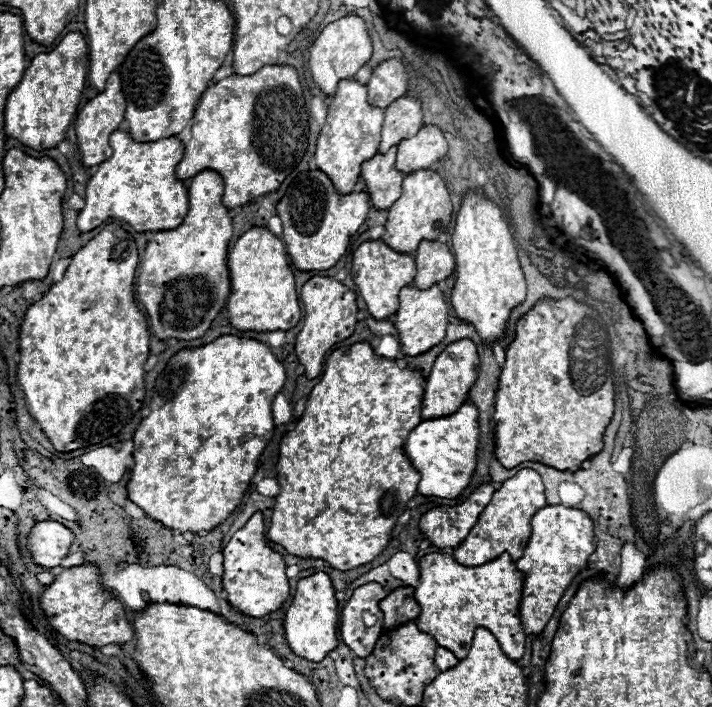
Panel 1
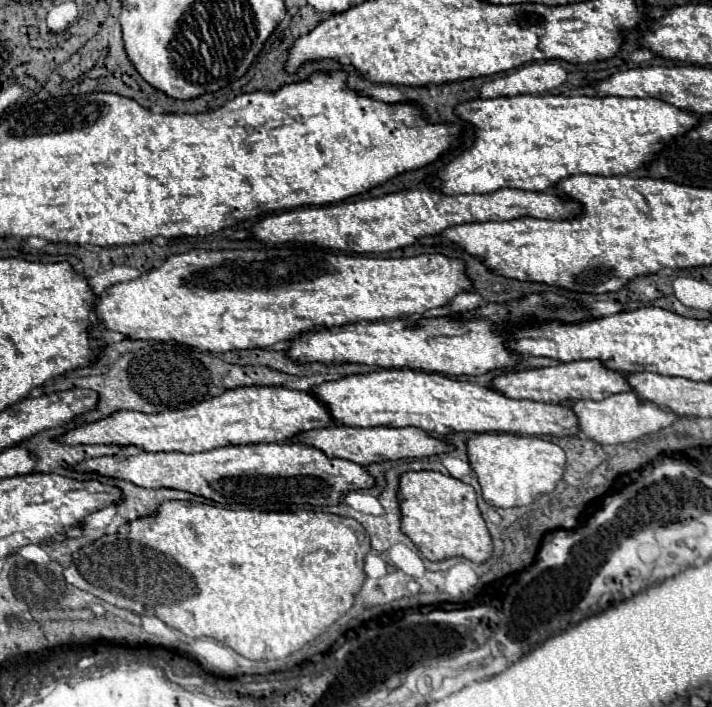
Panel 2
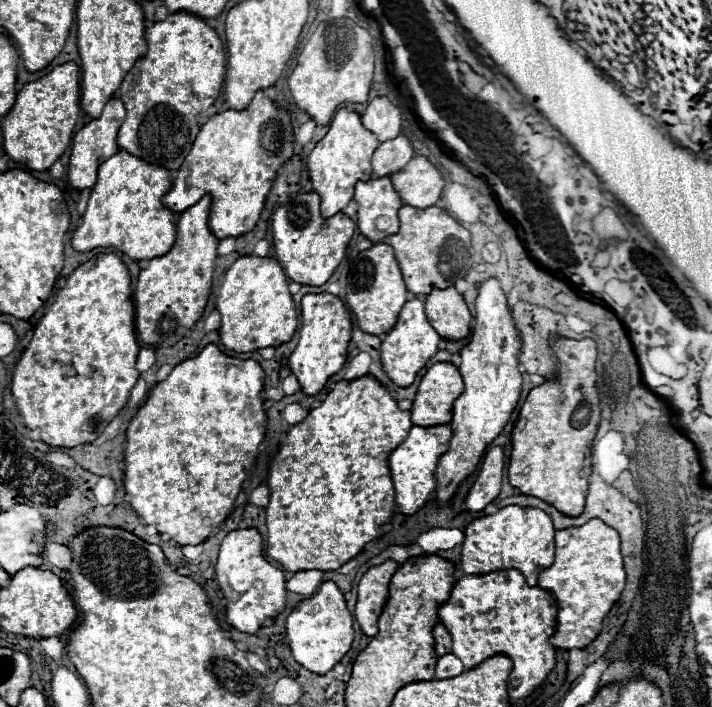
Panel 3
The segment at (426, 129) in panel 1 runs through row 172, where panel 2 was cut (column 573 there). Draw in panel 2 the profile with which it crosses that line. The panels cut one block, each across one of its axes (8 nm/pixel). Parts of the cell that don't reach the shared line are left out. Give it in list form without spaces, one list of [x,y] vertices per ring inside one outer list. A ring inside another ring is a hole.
[[[620,392],[614,396],[608,396],[606,400],[594,402],[594,400],[578,400],[576,404],[570,404],[572,410],[578,416],[580,430],[598,444],[624,444],[634,442],[646,434],[664,430],[672,426],[680,416],[668,408],[662,408],[654,402],[642,400],[636,396],[636,392]]]

